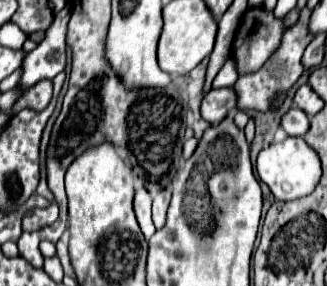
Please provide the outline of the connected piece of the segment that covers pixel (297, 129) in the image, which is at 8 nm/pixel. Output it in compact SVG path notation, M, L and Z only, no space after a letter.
M290 108L282 120L280 120L280 126L284 128L284 132L288 136L304 136L306 134L306 128L308 128L308 116L302 112L302 110L294 110Z

